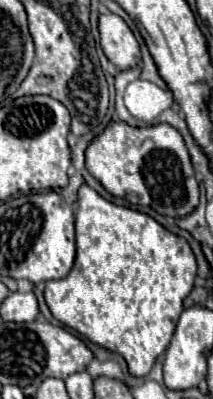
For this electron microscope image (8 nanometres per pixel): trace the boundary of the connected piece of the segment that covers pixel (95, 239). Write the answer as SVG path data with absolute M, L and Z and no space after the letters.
M82 186L76 212L76 260L70 274L62 280L46 282L44 298L56 320L80 332L88 340L118 352L128 362L134 376L146 376L156 358L168 348L176 322L182 314L182 302L190 294L196 276L196 258L190 244L166 230L152 216L118 206L102 198L94 188Z

